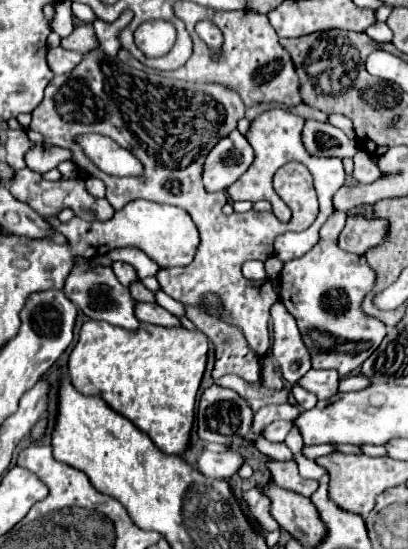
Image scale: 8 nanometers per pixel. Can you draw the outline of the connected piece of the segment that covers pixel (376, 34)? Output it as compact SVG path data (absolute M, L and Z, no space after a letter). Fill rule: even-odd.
M376 23L376 25L368 27L366 33L368 33L374 41L380 41L380 43L392 41L392 31L390 31L390 27L388 27L386 23Z

